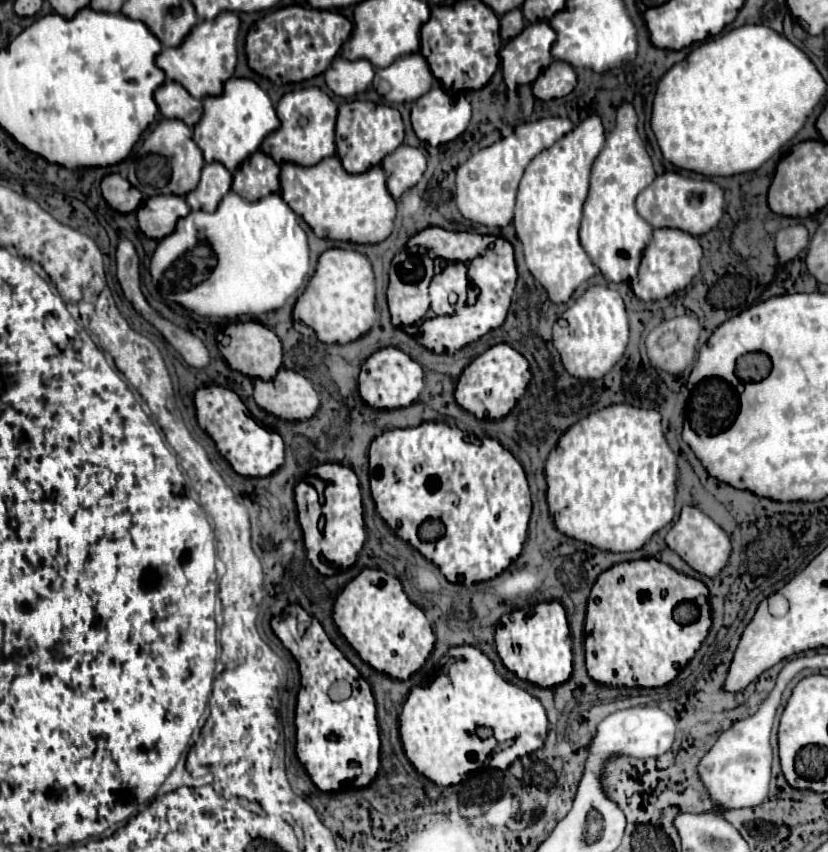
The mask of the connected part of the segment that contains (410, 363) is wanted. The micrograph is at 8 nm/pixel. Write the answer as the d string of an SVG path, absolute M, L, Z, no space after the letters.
M382 348L374 352L360 370L360 380L358 380L360 396L362 400L378 410L390 410L390 408L404 408L416 402L420 390L424 388L424 372L418 362L414 362L406 352L398 348Z

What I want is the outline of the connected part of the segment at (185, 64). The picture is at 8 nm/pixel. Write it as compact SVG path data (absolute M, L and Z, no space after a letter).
M220 12L216 20L204 20L196 24L188 36L184 36L182 44L176 48L162 48L156 64L166 72L166 78L184 84L192 96L206 98L218 96L222 92L224 82L234 74L236 66L236 36L238 36L240 20L234 12Z

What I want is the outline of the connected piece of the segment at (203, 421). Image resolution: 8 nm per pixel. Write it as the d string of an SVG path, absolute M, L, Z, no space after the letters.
M206 386L196 390L194 404L200 428L212 436L220 454L230 462L230 466L238 474L250 478L262 478L270 476L282 466L284 462L282 436L278 432L268 432L262 426L258 426L236 392L222 386Z

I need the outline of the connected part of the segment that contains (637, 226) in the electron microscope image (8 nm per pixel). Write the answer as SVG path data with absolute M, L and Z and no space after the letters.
M620 106L616 128L606 136L606 146L594 160L580 226L580 242L586 254L610 282L624 282L638 274L642 252L652 240L652 226L636 212L634 200L654 176L652 160L636 132L636 112L632 106Z

